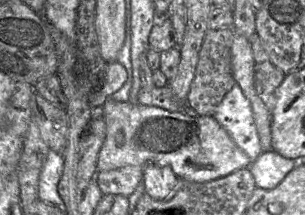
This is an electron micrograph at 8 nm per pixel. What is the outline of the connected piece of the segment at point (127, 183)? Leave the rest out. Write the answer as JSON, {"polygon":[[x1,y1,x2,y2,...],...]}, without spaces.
{"polygon":[[124,166,97,172,95,180,103,195,116,194,129,197,144,178,144,167]]}

